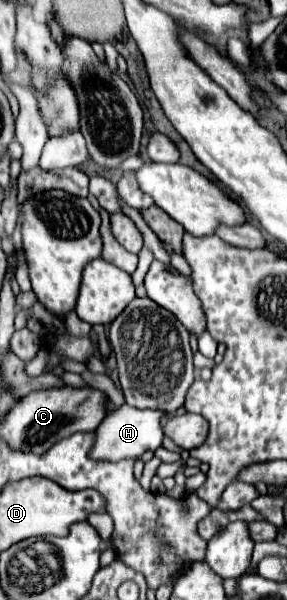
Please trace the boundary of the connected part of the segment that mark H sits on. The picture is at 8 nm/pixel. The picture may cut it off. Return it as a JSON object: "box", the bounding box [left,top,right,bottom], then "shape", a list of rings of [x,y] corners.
{"box":[89,405,163,461],"shape":[[[129,405],[115,407],[95,429],[95,443],[89,451],[89,457],[95,461],[121,461],[129,457],[141,457],[145,451],[155,451],[163,441],[163,431],[159,425],[161,417],[163,413],[155,409],[137,409]]]}

